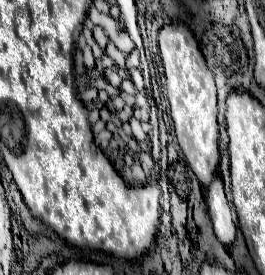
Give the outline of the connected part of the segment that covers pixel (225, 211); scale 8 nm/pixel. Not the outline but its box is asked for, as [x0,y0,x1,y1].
[206,175,236,247]

